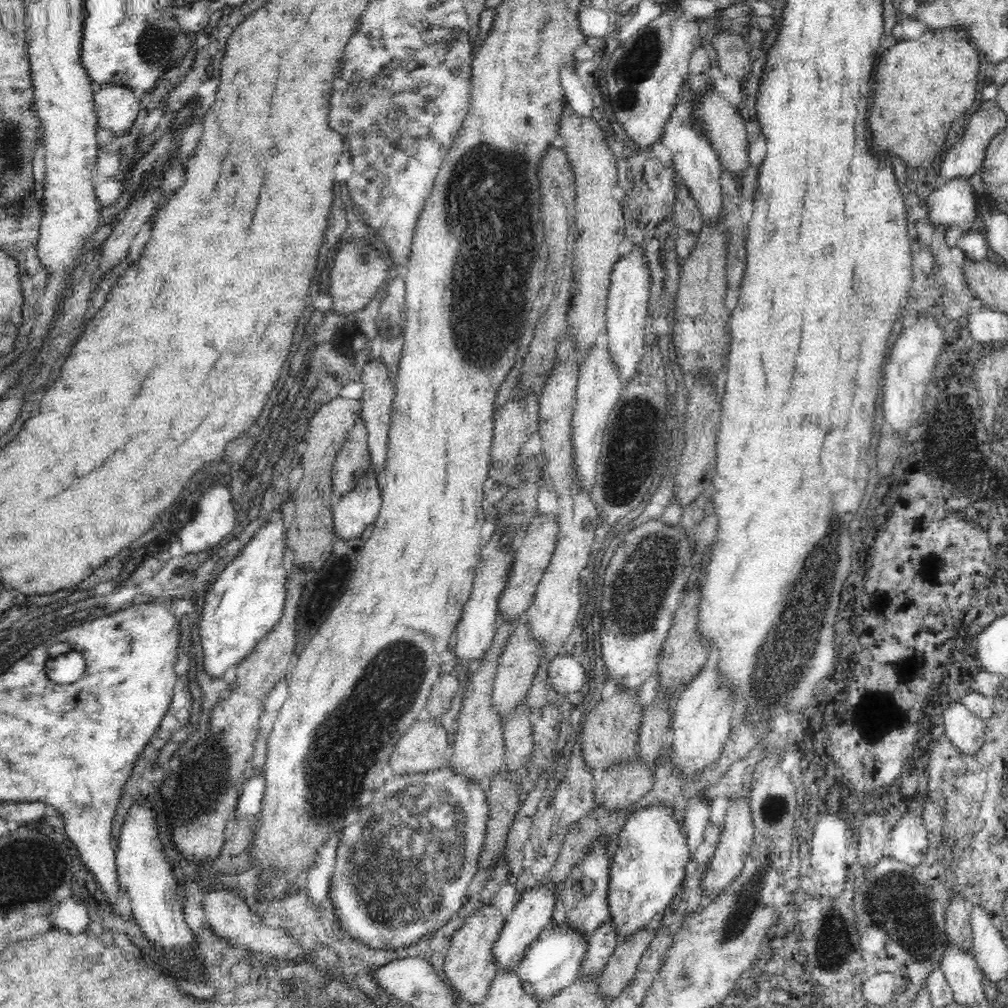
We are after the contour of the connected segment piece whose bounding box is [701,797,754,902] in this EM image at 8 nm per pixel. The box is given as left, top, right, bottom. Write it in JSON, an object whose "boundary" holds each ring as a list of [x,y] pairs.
{"boundary":[[[738,797],[734,800],[728,800],[728,808],[724,816],[724,825],[722,826],[722,834],[718,840],[718,846],[707,865],[706,874],[703,874],[701,878],[703,902],[710,902],[718,894],[722,894],[727,886],[734,882],[734,878],[738,878],[738,874],[740,874],[744,866],[746,856],[750,854],[753,840],[754,825],[749,798],[742,799],[742,797]]]}

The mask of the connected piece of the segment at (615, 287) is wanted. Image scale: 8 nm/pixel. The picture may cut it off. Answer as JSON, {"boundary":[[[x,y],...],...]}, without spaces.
{"boundary":[[[634,245],[634,249],[627,257],[620,257],[614,263],[609,279],[610,288],[605,312],[607,320],[603,338],[608,343],[610,354],[613,354],[613,363],[617,364],[621,384],[628,386],[630,378],[638,372],[638,364],[646,347],[644,334],[651,285],[649,262],[642,251]]]}

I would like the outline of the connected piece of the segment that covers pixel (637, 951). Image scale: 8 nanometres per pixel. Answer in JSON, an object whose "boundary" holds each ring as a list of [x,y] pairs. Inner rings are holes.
{"boundary":[[[642,928],[632,936],[619,938],[608,964],[599,976],[600,991],[607,1005],[630,984],[644,951],[654,938],[655,930]]]}

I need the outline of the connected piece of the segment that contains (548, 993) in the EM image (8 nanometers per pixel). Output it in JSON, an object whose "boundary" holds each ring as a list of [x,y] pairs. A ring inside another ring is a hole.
{"boundary":[[[565,919],[546,926],[525,950],[523,960],[517,967],[525,992],[536,994],[541,1003],[544,999],[550,999],[552,995],[558,994],[564,986],[570,986],[578,977],[579,969],[586,958],[588,945],[588,934],[582,934],[581,930],[574,930]]]}

